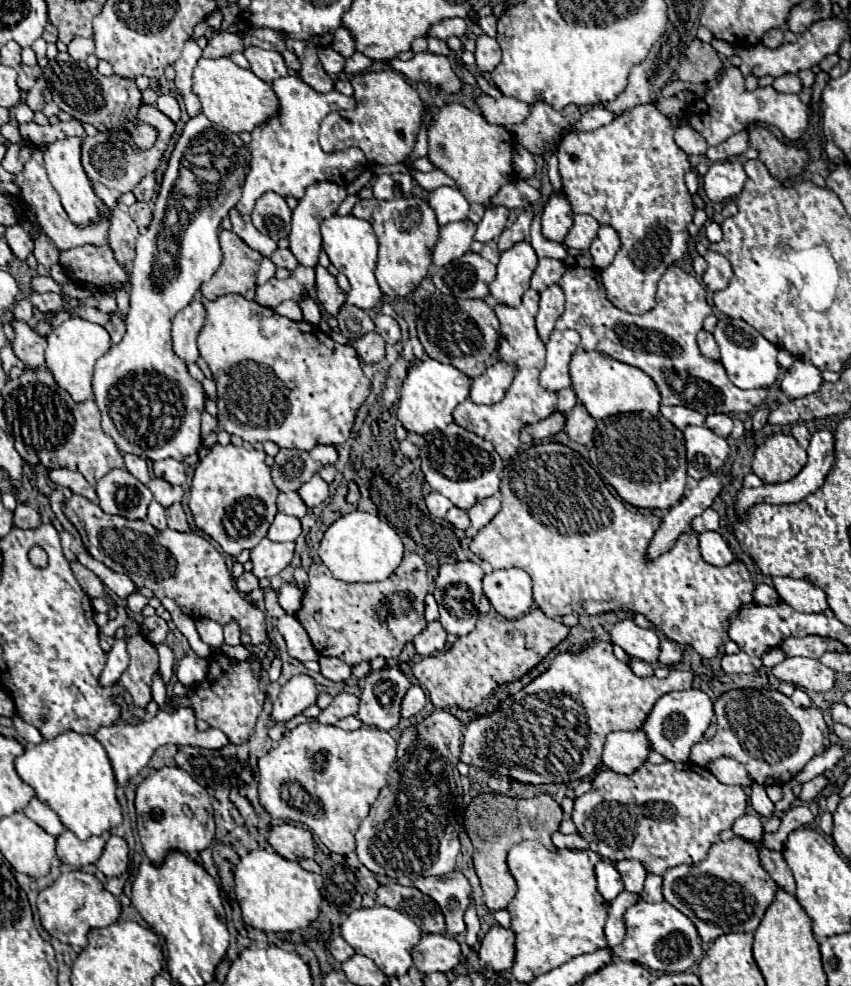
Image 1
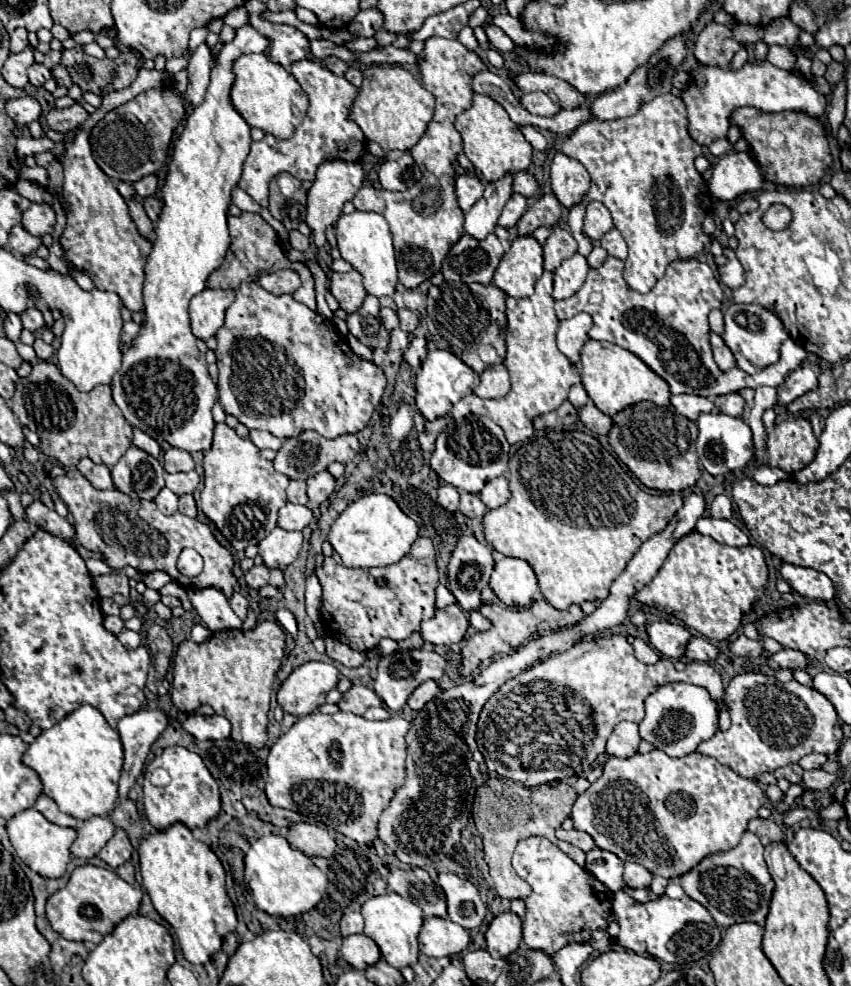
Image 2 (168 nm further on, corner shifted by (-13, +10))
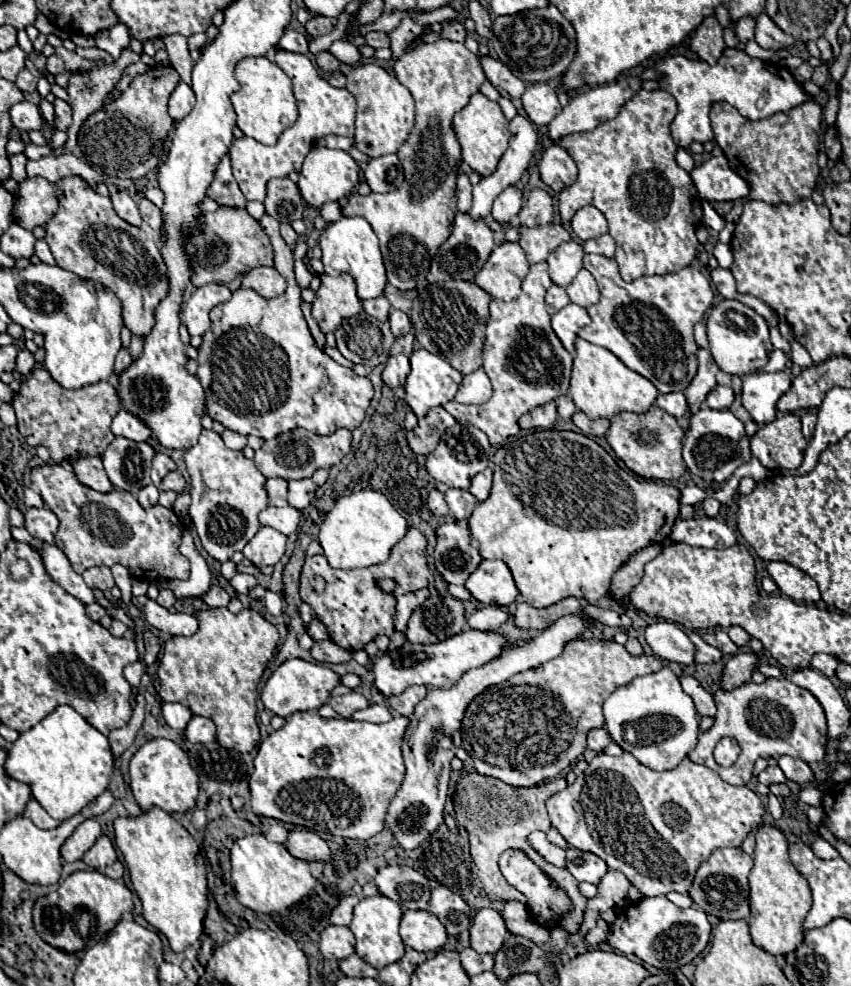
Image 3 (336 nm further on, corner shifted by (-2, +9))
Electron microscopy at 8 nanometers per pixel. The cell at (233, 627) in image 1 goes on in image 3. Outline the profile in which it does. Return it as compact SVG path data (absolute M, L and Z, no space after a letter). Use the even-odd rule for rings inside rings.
M212 585L210 591L202 597L202 601L208 605L208 607L228 607L230 603L230 595L220 587L220 585Z

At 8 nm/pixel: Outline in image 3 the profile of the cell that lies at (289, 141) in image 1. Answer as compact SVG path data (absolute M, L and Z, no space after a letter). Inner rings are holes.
M276 51L274 57L276 65L292 79L294 95L298 101L298 121L288 127L276 145L266 147L254 141L252 137L234 139L230 149L230 161L232 161L232 173L236 177L236 183L244 197L248 201L264 201L266 197L266 183L272 177L288 177L290 171L300 171L304 157L314 147L316 139L322 139L326 135L354 135L354 111L356 111L356 99L348 89L332 87L326 79L318 75L318 71L312 67L310 59L300 53L288 53L288 51Z

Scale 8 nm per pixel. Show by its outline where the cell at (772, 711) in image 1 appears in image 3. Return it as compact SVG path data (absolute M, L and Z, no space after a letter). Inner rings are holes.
M770 677L760 685L750 681L732 691L720 689L714 695L714 701L718 707L714 727L700 733L698 745L688 753L688 757L694 763L714 769L726 783L748 785L752 779L754 763L760 757L778 759L782 755L790 755L790 757L798 757L806 763L816 763L816 761L824 759L824 755L826 755L824 745L828 741L824 709L816 701L816 697L812 697L812 693L808 693L806 689L802 689L798 685L792 685L792 681L788 681L786 677L778 677L778 679ZM740 721L742 721L742 735L740 735ZM820 727L822 727L822 733L820 733ZM724 735L732 735L738 741L738 745L742 745L742 751L740 751L736 763L728 769L720 767L712 759L714 747Z

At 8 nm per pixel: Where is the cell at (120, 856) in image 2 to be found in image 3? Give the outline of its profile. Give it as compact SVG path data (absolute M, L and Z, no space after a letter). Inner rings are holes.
M100 835L94 847L82 857L82 861L92 869L102 871L106 865L112 865L116 861L116 849L106 835Z

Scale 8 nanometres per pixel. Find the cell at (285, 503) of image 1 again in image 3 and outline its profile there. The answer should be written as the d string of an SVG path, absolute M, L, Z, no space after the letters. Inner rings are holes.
M278 477L276 479L268 479L266 489L268 489L270 505L276 505L276 507L288 505L288 481L278 479Z

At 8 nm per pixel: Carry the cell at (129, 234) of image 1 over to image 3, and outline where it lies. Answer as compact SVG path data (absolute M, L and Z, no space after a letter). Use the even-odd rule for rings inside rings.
M112 191L112 203L114 203L114 211L124 221L128 221L130 225L136 225L136 227L142 225L140 213L138 213L138 205L126 191Z

